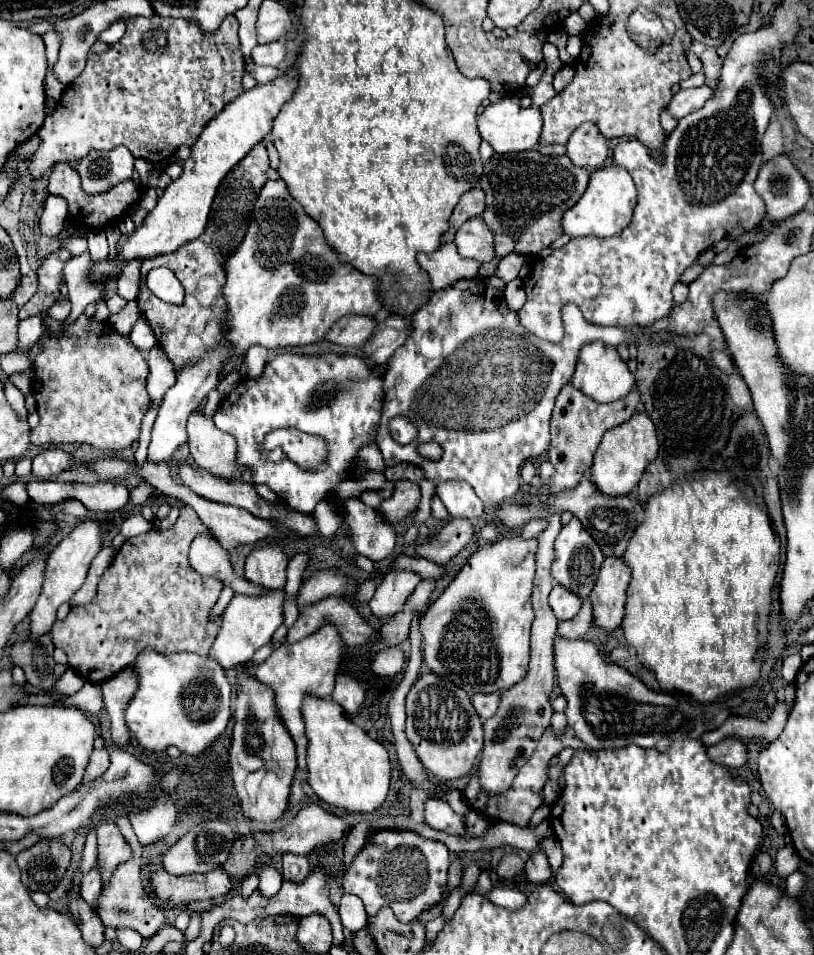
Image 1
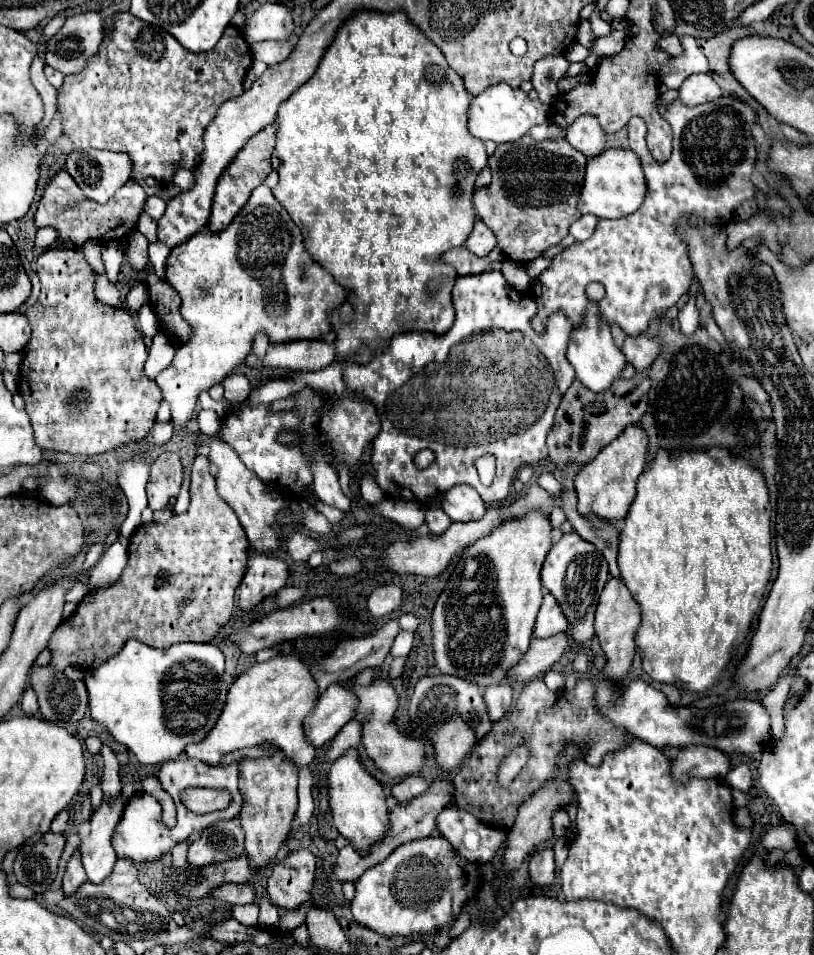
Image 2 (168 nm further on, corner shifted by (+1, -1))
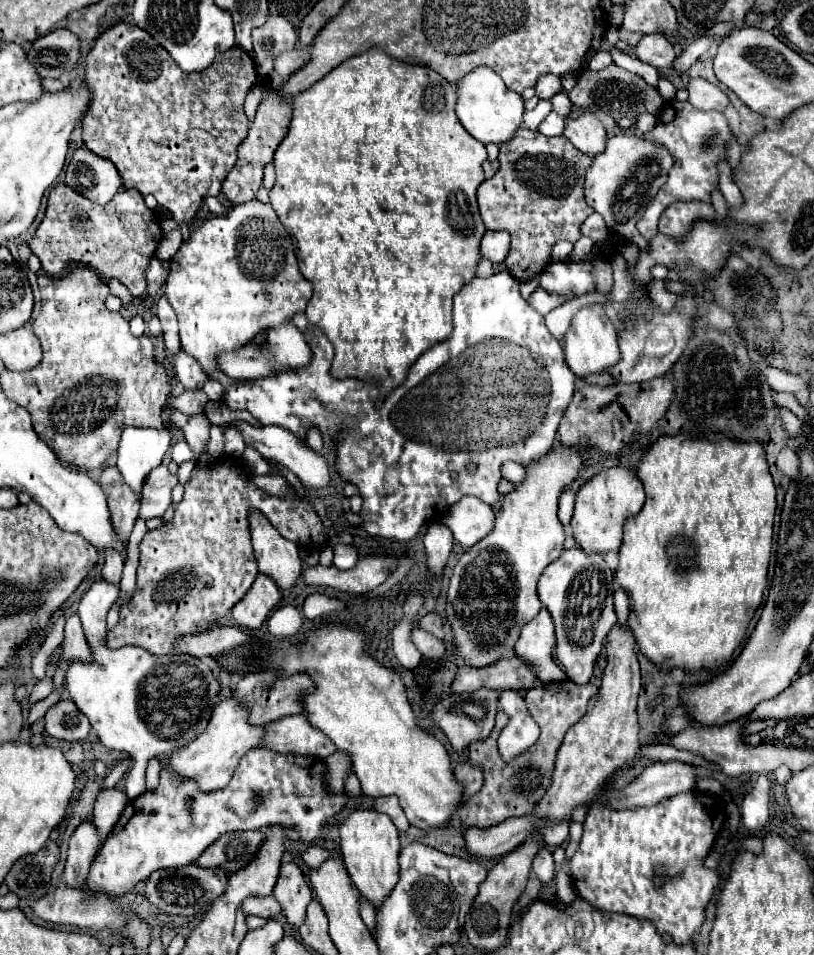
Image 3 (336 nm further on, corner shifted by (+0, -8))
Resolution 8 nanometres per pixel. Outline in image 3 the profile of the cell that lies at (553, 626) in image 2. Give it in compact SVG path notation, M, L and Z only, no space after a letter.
M543 607L535 619L525 623L515 643L515 655L519 659L525 659L525 665L531 667L531 671L541 683L557 683L565 681L567 675L553 661L551 655L553 649L555 649L555 627L549 611L545 611Z

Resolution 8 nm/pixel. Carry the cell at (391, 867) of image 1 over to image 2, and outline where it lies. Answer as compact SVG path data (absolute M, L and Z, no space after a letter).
M442 836L410 840L356 880L352 916L358 924L384 936L436 932L454 922L452 882L460 876L458 870L462 870L462 858Z

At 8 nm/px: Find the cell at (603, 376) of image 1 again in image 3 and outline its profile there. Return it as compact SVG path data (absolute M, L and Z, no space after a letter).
M595 303L589 307L583 307L577 311L577 315L571 321L569 331L565 333L565 343L563 343L563 353L569 369L577 377L585 377L589 373L601 373L613 367L619 361L619 347L617 347L617 331L609 317L605 315L605 309Z

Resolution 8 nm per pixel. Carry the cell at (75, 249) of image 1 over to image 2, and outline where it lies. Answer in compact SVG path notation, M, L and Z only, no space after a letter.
M88 240L86 244L82 244L80 250L84 252L84 256L88 258L88 264L96 272L104 272L104 264L102 264L102 258L100 258L100 244L96 240Z

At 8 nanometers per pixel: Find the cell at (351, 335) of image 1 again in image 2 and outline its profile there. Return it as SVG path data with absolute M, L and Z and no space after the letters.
M296 340L292 344L270 346L268 354L260 360L254 354L248 354L246 364L260 368L286 368L286 370L322 370L336 360L336 342L326 340Z

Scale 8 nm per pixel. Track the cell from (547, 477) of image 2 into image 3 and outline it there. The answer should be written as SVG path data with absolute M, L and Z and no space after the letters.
M565 491L559 497L559 519L561 523L567 527L571 521L571 513L573 513L573 501L575 501L575 493L573 491Z

